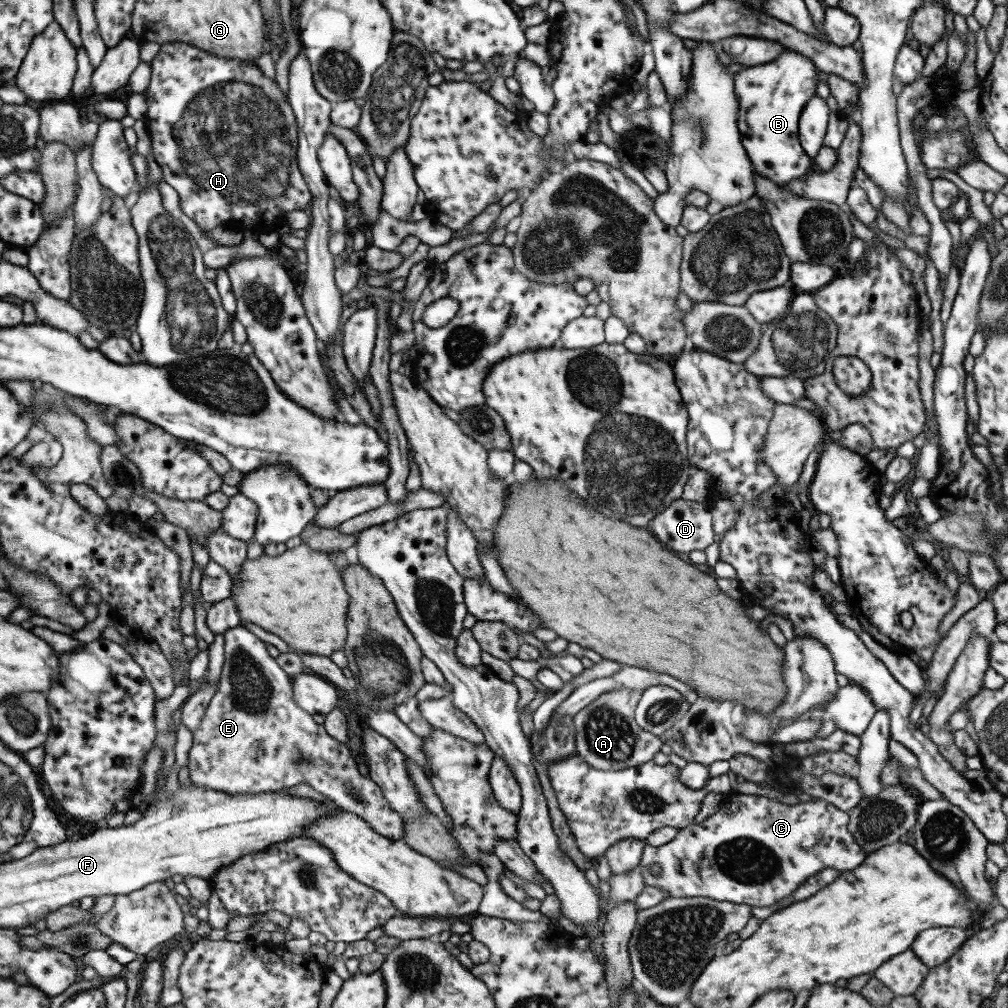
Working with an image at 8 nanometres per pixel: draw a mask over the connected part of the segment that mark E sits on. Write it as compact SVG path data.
M243 626L229 628L223 635L225 663L222 664L218 691L206 708L202 724L193 734L194 746L190 748L188 758L191 782L233 795L274 792L305 782L332 799L340 809L362 818L374 832L390 837L390 840L402 841L405 835L403 819L390 808L382 789L369 775L360 774L356 760L345 744L332 738L323 725L316 724L312 715L298 707L292 694L290 675L268 653L264 641Z

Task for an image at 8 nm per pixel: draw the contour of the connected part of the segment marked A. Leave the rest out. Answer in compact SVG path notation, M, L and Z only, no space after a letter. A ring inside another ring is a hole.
M620 686L620 689L600 695L596 701L574 715L576 755L598 770L622 770L653 761L661 750L662 739L643 730L634 721L636 706L642 702L644 694L640 690Z

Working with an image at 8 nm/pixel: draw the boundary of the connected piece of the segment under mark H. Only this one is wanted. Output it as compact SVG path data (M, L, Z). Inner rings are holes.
M186 43L162 44L159 53L151 61L151 79L148 88L144 91L148 101L148 110L144 116L152 139L152 153L163 172L163 179L177 190L180 208L185 216L192 219L202 231L212 231L216 227L228 226L232 230L251 232L258 236L269 229L275 230L284 223L286 213L300 210L309 213L312 203L310 192L303 174L300 172L297 161L297 120L293 108L287 101L286 94L282 93L274 79L266 77L256 62L230 60L208 54Z

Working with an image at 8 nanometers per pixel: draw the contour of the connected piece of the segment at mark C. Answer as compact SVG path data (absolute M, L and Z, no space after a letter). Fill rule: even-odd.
M731 791L723 795L720 809L701 824L689 825L662 846L644 847L640 872L646 885L660 887L670 897L710 897L712 900L772 906L792 893L810 876L824 868L838 871L854 870L865 858L862 847L855 843L849 830L850 818L846 811L836 808L824 799L797 804L784 804L776 799L756 794ZM658 864L660 872L653 875L652 866Z

